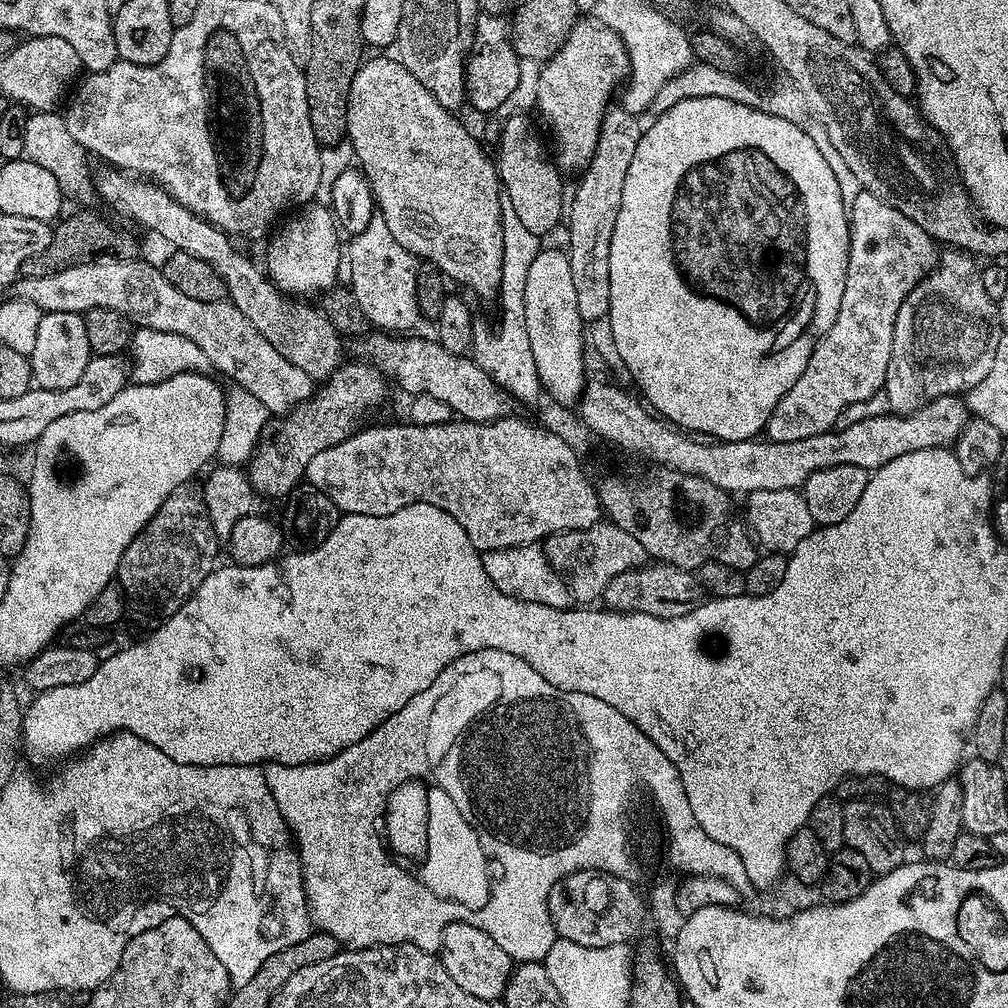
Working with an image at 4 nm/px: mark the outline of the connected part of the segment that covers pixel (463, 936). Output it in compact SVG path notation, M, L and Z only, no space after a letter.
M459 920L447 924L440 935L440 951L438 953L440 965L466 990L466 994L474 994L474 998L499 1001L504 995L508 979L514 967L514 961L490 934L478 930L478 926L470 926Z

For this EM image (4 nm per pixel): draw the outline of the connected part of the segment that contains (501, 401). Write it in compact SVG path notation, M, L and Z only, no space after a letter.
M368 334L363 337L360 352L365 361L373 368L379 368L389 381L396 380L400 388L409 392L409 397L429 395L436 398L438 402L446 403L461 420L473 420L476 424L491 424L494 420L502 420L513 411L514 401L503 389L492 380L490 374L480 370L478 366L467 355L459 356L450 354L450 350L442 350L435 339L423 340L420 336L408 334L401 338L396 334Z

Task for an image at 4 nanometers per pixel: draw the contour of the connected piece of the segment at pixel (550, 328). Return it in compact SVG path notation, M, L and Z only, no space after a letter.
M545 247L534 258L526 273L526 331L534 366L545 393L560 404L575 405L584 391L584 348L586 350L586 322L578 310L578 290L574 290L574 274L570 270L567 251Z

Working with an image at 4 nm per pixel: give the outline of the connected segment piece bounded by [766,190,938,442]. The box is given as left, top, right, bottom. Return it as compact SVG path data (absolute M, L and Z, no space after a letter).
M863 190L850 200L848 214L848 265L846 266L846 286L842 290L842 306L838 306L838 318L826 335L820 337L816 349L802 370L802 378L790 386L788 393L778 402L774 414L770 414L766 436L774 442L798 442L798 438L810 438L814 434L831 432L835 429L835 419L851 403L862 402L884 387L886 370L890 366L890 350L894 343L894 322L902 302L914 290L919 280L923 280L938 259L938 244L918 222L910 222L902 210L894 210L882 198Z

